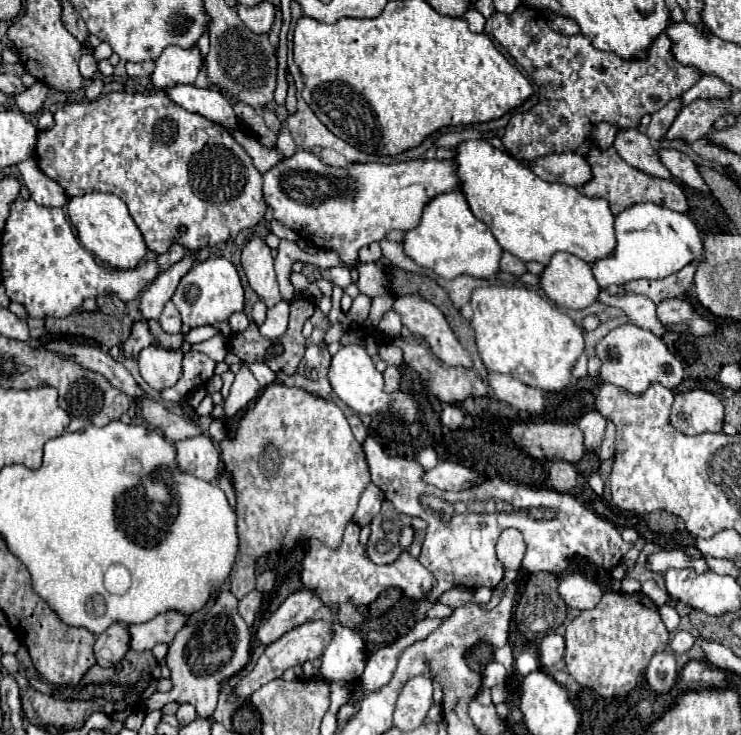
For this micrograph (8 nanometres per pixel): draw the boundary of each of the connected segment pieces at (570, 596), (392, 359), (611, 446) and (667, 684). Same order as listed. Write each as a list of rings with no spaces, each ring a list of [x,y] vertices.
[[[569,575],[569,577],[561,579],[559,595],[567,603],[567,607],[583,611],[583,609],[593,609],[601,601],[603,589],[599,587],[599,583],[595,583],[587,577]]]
[[[383,343],[381,347],[379,347],[379,357],[383,359],[383,361],[387,361],[389,365],[401,365],[401,361],[403,361],[403,351],[399,349],[399,347],[395,347],[395,345],[391,345],[391,343]]]
[[[607,419],[607,433],[603,439],[603,447],[599,451],[599,459],[605,461],[605,459],[613,457],[613,453],[615,453],[615,425],[613,425],[613,421]]]
[[[663,651],[653,655],[645,669],[645,681],[649,691],[653,693],[669,693],[671,687],[677,683],[677,663],[675,653]]]

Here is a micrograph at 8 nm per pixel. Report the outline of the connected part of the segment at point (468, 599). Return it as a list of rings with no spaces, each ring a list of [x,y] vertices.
[[[455,585],[453,589],[441,595],[441,601],[449,607],[461,607],[463,603],[473,603],[473,591],[465,589],[463,585]]]

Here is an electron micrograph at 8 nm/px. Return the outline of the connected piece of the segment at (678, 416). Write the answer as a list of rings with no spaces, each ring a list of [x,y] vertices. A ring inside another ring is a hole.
[[[705,389],[679,393],[671,407],[671,423],[685,435],[721,431],[723,403],[719,397]]]

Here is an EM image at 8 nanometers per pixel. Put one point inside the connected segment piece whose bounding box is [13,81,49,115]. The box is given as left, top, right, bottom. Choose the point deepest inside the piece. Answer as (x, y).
(29, 101)

